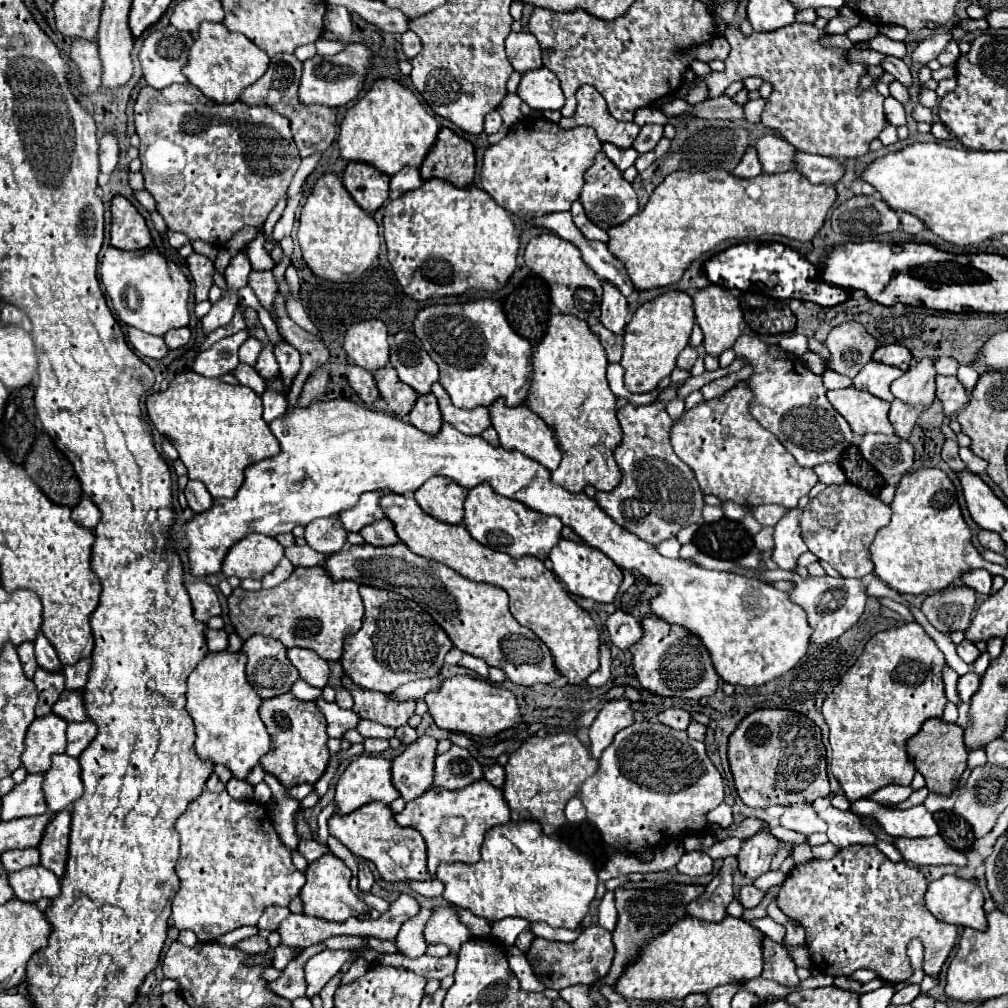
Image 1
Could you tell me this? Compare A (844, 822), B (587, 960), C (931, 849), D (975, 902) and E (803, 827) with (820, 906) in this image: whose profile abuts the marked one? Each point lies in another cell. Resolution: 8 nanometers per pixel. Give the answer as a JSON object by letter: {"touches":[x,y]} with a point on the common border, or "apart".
{"A":{"touches":[855,844]},"B":"apart","C":{"touches":[910,863]},"D":{"touches":[932,913]},"E":"apart"}

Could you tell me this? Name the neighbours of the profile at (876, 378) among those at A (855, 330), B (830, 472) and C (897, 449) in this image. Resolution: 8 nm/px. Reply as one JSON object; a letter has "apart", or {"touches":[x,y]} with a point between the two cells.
{"A":{"touches":[861,368]},"B":"apart","C":"apart"}

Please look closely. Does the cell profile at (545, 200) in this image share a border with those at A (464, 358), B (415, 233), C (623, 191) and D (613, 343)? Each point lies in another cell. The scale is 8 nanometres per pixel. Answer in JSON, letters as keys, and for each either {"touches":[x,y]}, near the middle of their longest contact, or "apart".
{"A":"apart","B":{"touches":[493,200]},"C":{"touches":[585,172]},"D":"apart"}

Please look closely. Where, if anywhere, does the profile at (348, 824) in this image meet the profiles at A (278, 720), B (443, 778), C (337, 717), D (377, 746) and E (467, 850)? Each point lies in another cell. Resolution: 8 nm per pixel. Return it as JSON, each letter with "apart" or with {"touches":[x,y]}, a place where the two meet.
{"A":"apart","B":"apart","C":"apart","D":"apart","E":{"touches":[423,839]}}

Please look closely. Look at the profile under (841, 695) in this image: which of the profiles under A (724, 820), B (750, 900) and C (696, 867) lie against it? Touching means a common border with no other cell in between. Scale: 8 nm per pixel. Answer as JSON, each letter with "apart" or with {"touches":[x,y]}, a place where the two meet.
{"A":"apart","B":"apart","C":"apart"}

